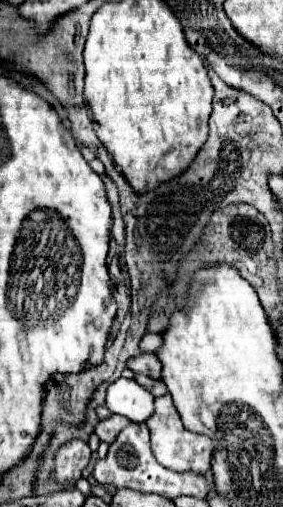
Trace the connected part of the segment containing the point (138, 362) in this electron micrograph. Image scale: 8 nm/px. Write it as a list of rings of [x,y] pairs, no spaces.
[[[141,353],[137,357],[131,357],[127,361],[127,367],[133,373],[143,373],[143,375],[149,375],[153,379],[161,377],[161,363],[159,363],[159,359],[155,355],[149,355],[149,353]]]

